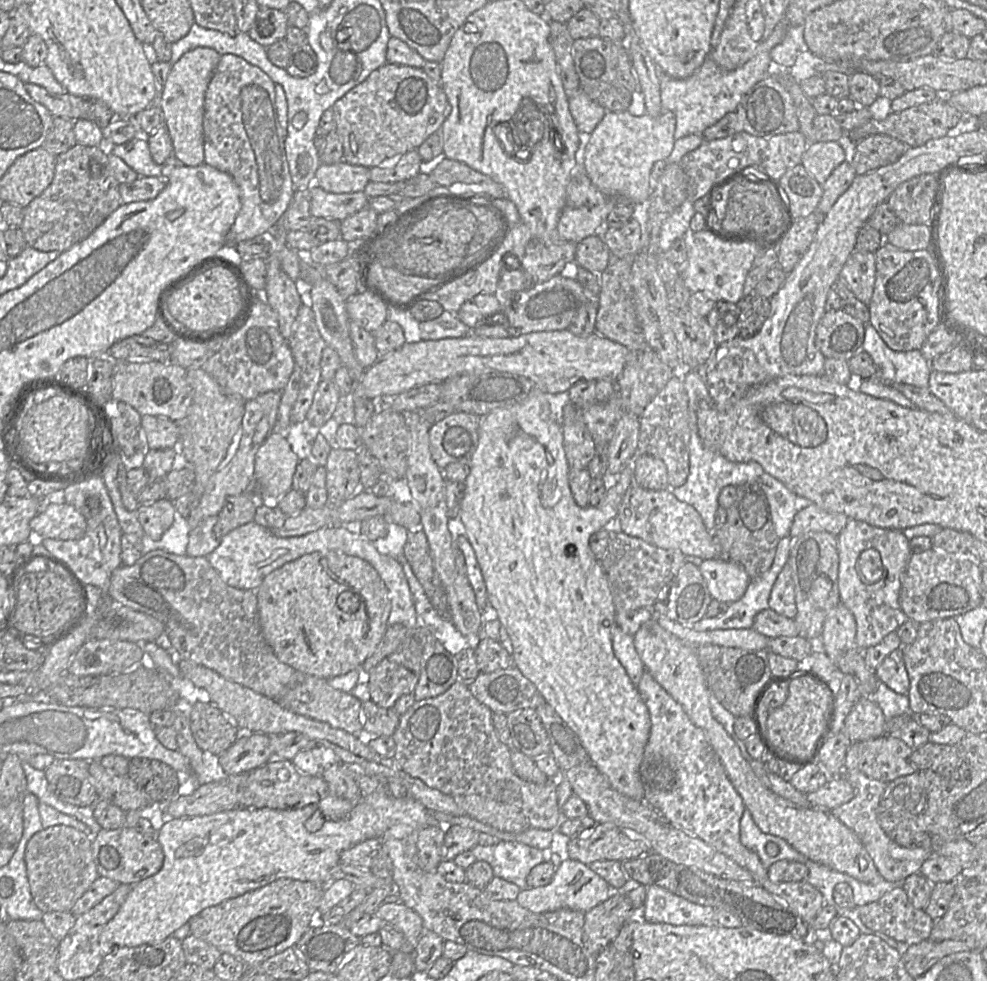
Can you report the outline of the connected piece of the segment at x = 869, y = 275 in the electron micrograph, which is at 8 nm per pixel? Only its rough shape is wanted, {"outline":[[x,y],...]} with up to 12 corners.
{"outline":[[855,250],[844,264],[844,281],[868,305],[876,279],[874,253]]}

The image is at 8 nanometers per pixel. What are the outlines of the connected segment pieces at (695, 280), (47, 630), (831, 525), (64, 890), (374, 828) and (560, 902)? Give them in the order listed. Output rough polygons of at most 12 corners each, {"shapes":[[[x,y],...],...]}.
{"shapes":[[[687,232],[679,275],[693,293],[737,304],[763,250]],[[36,558],[17,578],[10,622],[47,639],[78,616],[78,584]],[[814,503],[796,513],[790,536],[825,531],[837,536],[849,517]],[[56,825],[25,863],[44,913],[71,911],[99,877],[91,838]],[[386,790],[166,817],[164,861],[99,937],[159,943],[280,878],[432,813]],[[567,858],[545,886],[516,901],[544,913],[587,912],[613,888],[590,867]]]}

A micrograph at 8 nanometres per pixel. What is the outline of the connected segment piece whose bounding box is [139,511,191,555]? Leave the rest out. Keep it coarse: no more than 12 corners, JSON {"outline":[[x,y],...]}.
{"outline":[[175,511],[172,525],[159,540],[146,534],[143,554],[161,549],[185,555],[190,530],[187,519]]}

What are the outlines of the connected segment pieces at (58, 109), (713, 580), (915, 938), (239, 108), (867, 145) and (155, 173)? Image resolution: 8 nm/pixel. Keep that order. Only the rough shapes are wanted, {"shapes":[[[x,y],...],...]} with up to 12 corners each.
{"shapes":[[[25,83],[54,117],[101,129],[117,118],[105,103]],[[728,558],[702,560],[712,598],[732,603],[750,578]],[[902,886],[862,906],[866,927],[903,946],[928,940],[935,922]],[[222,55],[205,163],[242,207],[225,249],[270,233],[295,193],[272,79]],[[891,136],[856,142],[846,162],[861,175],[896,162],[908,148]],[[148,136],[104,145],[139,177],[160,177]]]}

